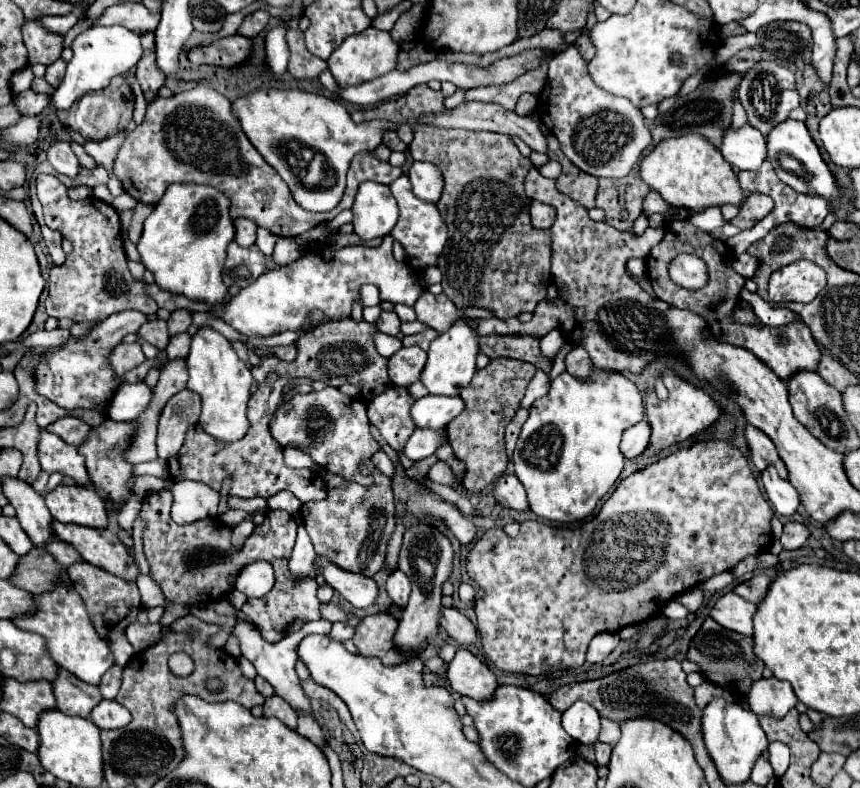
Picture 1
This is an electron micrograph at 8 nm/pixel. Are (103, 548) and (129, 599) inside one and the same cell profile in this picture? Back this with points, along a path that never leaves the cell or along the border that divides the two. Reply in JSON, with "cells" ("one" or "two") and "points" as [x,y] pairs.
{"cells":"two","points":[[82,560],[103,568],[103,571],[107,571],[107,573],[123,581],[135,582]]}

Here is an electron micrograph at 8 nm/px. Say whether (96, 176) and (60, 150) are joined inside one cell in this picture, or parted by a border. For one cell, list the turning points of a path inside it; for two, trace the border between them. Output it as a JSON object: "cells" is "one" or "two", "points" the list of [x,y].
{"cells":"two","points":[[55,174],[59,174],[74,179],[79,174],[80,166]]}

